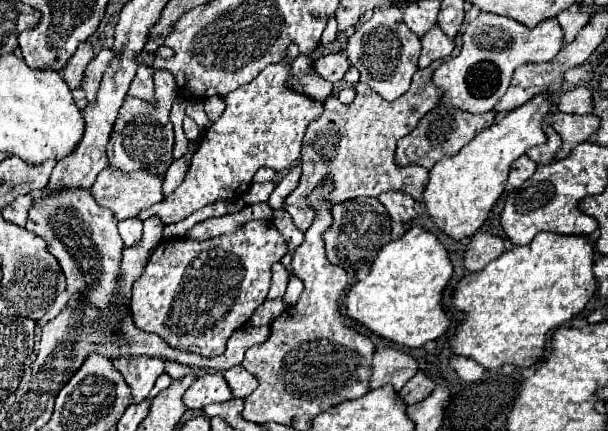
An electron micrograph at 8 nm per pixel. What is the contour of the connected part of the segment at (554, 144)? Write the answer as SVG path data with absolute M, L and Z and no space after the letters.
M545 124L545 130L547 130L547 142L543 146L535 146L535 148L527 150L527 156L531 160L535 160L537 164L551 164L551 162L555 162L555 154L559 152L559 148L563 144L559 134L551 126Z

